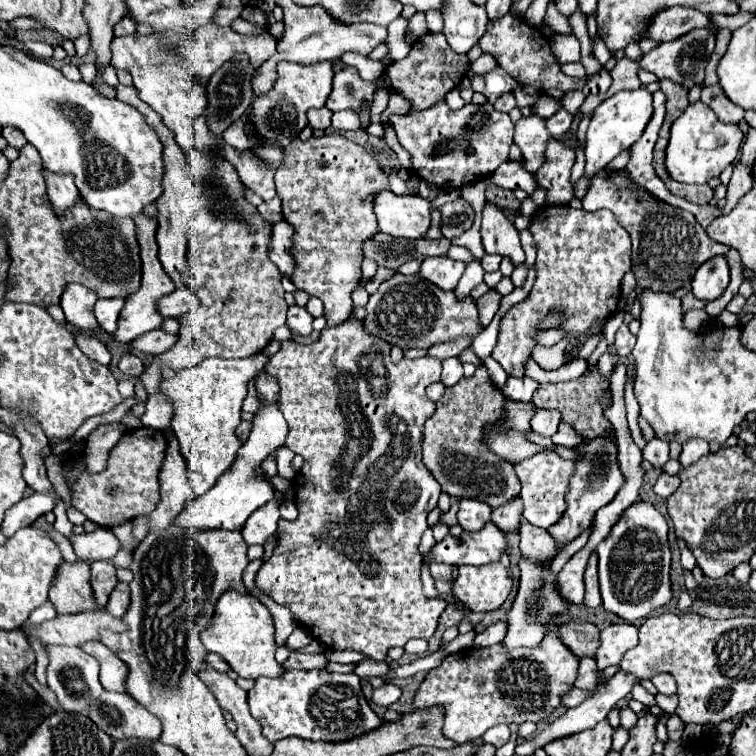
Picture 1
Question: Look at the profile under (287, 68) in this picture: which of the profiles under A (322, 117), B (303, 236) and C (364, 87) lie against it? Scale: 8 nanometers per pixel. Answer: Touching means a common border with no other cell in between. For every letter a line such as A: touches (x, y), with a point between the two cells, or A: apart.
A: touches (310, 109)
B: touches (291, 142)
C: touches (331, 88)

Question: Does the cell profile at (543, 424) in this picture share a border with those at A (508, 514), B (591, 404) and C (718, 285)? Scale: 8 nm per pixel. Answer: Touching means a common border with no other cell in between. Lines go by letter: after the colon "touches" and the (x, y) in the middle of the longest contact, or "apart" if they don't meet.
A: apart
B: touches (551, 408)
C: apart

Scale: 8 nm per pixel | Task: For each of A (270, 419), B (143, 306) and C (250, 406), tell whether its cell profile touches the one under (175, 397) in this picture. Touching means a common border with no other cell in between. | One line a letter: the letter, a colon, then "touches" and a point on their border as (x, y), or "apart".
A: touches (222, 473)
B: apart
C: touches (247, 392)

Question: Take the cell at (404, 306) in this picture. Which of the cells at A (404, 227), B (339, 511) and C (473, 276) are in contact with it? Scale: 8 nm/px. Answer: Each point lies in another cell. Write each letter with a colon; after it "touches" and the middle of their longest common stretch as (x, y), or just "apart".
A: apart
B: touches (375, 335)
C: touches (458, 299)

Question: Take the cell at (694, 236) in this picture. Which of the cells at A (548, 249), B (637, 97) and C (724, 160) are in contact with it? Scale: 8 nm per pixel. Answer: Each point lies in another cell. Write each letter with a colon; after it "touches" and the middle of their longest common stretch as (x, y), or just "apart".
A: touches (619, 225)
B: touches (590, 182)
C: apart

